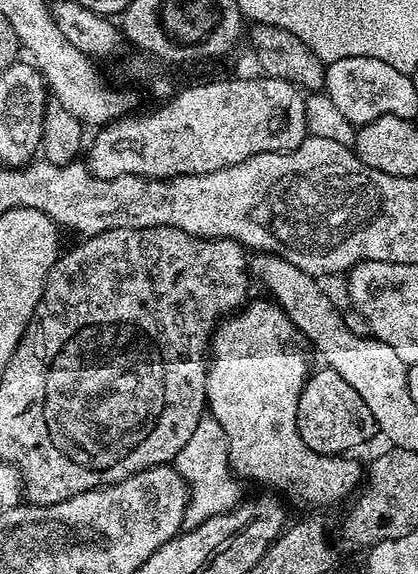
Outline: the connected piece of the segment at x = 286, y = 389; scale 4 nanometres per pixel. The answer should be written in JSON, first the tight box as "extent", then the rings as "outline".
{"extent":[207,299,365,507],"outline":[[[263,299],[256,303],[248,302],[242,309],[226,316],[211,336],[207,365],[207,405],[210,418],[216,419],[225,429],[230,447],[229,461],[240,480],[256,479],[267,486],[264,488],[287,491],[288,500],[291,498],[295,503],[319,507],[322,503],[339,503],[343,498],[346,500],[360,486],[365,471],[351,457],[322,455],[309,449],[309,445],[301,441],[301,433],[297,433],[297,401],[312,370],[307,360],[307,351],[307,340],[278,303],[266,303]]]}

